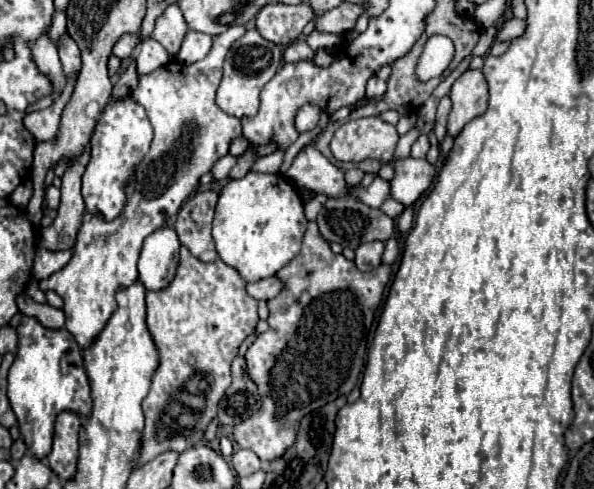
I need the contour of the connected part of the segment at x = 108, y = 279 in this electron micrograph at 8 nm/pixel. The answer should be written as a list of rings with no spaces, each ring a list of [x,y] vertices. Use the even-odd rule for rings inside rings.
[[[231,26],[225,34],[219,34],[213,38],[213,48],[203,60],[199,60],[195,64],[169,62],[147,76],[139,76],[139,84],[131,92],[131,98],[137,100],[145,108],[147,118],[153,126],[153,142],[151,142],[149,154],[143,158],[143,162],[137,168],[137,182],[131,182],[127,186],[127,204],[113,222],[103,222],[101,216],[89,216],[77,234],[75,254],[69,260],[69,264],[63,270],[55,272],[53,276],[39,280],[41,292],[53,290],[63,298],[63,302],[65,302],[63,312],[67,318],[65,328],[73,334],[73,338],[77,340],[77,344],[81,348],[89,348],[95,342],[95,338],[101,334],[101,330],[105,328],[107,320],[111,318],[111,314],[117,308],[115,294],[121,288],[127,288],[137,280],[137,260],[141,254],[143,240],[149,234],[153,234],[157,228],[165,226],[165,222],[173,214],[179,212],[183,200],[197,188],[199,178],[211,170],[211,164],[215,164],[215,160],[219,160],[221,156],[225,156],[229,152],[231,140],[241,136],[241,120],[225,114],[215,104],[215,92],[217,92],[217,86],[223,76],[223,60],[229,52],[231,44],[235,40],[239,40],[243,34],[245,34],[243,26]]]

